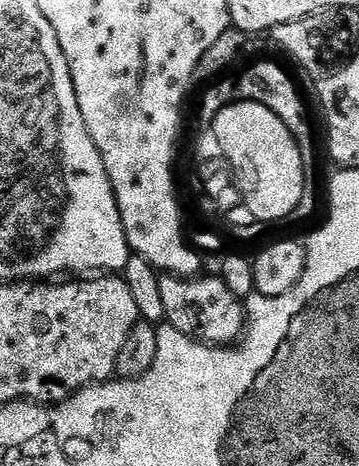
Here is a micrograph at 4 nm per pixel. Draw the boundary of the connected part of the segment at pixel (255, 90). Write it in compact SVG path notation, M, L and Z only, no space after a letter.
M258 61L243 71L242 78L238 81L237 96L241 100L255 101L268 107L268 111L272 111L272 115L276 115L276 119L280 119L280 123L284 123L288 131L292 131L300 147L300 155L304 159L304 195L296 207L293 220L295 222L308 220L318 209L318 153L314 150L314 133L310 130L309 119L306 118L306 105L302 102L293 79L286 74L284 66L277 65L274 61Z

